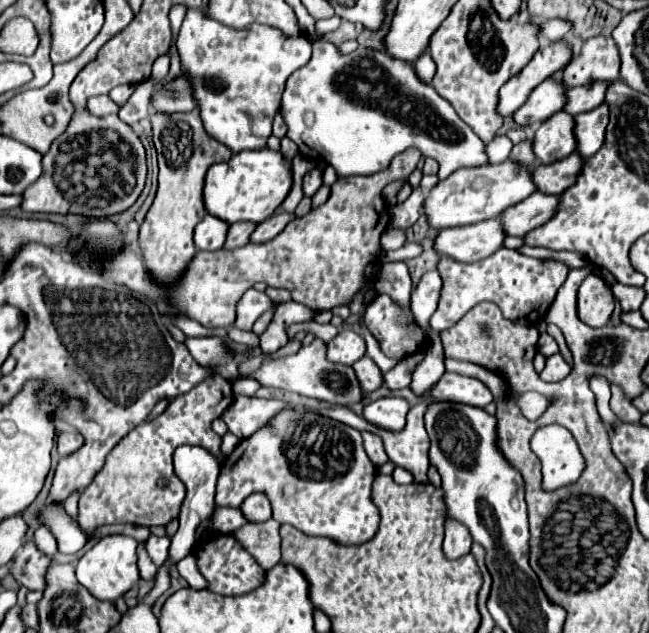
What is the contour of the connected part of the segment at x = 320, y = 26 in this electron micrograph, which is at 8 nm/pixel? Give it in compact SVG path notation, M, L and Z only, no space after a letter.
M335 15L335 17L331 17L331 19L321 19L321 21L317 21L317 33L319 35L325 35L325 33L329 33L329 31L335 31L339 25L341 25L341 17L339 15Z

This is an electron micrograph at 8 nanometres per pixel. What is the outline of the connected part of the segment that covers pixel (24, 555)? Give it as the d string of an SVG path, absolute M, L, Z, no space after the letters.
M25 541L19 553L15 555L11 575L15 581L29 591L43 591L45 589L45 573L51 559L43 555L33 541Z

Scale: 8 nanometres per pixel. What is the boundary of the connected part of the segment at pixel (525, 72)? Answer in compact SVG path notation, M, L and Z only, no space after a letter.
M567 39L557 41L549 47L541 47L533 55L533 59L499 91L499 105L497 105L499 115L501 117L513 115L541 81L545 81L557 69L563 69L569 61L571 61L571 43Z

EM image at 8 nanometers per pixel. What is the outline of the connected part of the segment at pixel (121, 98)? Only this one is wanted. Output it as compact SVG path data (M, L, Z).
M119 85L119 87L115 87L115 89L109 93L109 97L121 107L121 105L127 103L127 99L131 97L131 93L133 93L135 87L137 87L137 85Z

